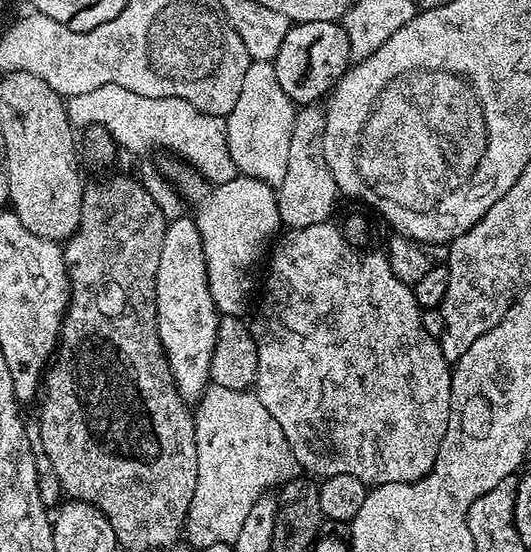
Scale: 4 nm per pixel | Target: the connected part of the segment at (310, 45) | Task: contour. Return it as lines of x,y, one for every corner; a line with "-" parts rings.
328,20
293,23
273,60
280,88
284,88
299,107
321,103
341,80
351,62
348,33
338,22

